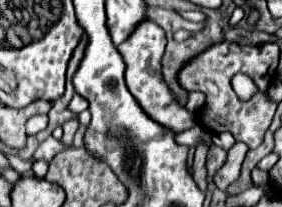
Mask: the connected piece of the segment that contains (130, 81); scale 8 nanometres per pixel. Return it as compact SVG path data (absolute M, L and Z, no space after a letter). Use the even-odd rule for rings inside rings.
M142 20L134 32L118 46L118 52L122 54L124 58L124 64L126 64L126 84L128 84L128 90L132 92L132 96L136 98L136 102L140 104L140 108L152 118L156 120L158 124L162 124L166 130L178 134L186 128L192 128L196 124L194 116L180 104L176 104L174 96L170 94L168 86L164 84L162 76L160 76L160 60L162 60L162 54L164 54L164 46L166 46L166 34L164 30L152 22L152 20Z

